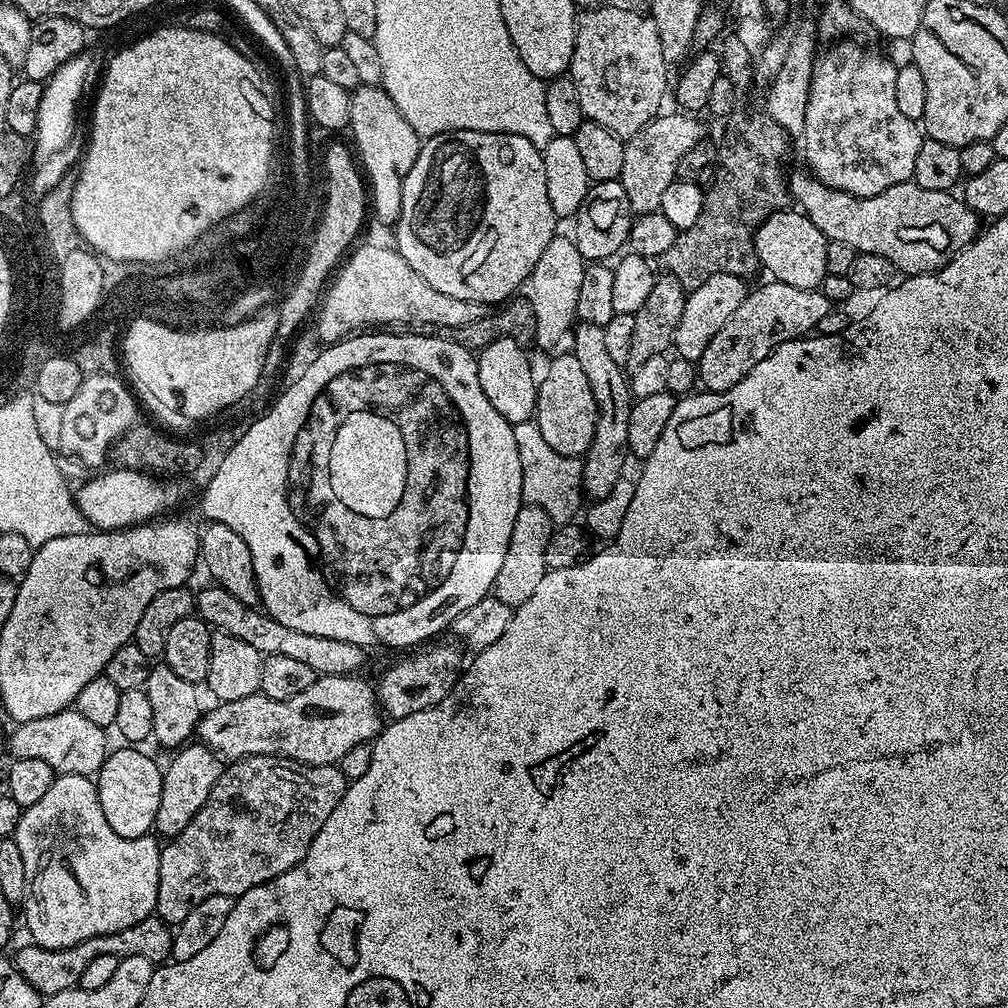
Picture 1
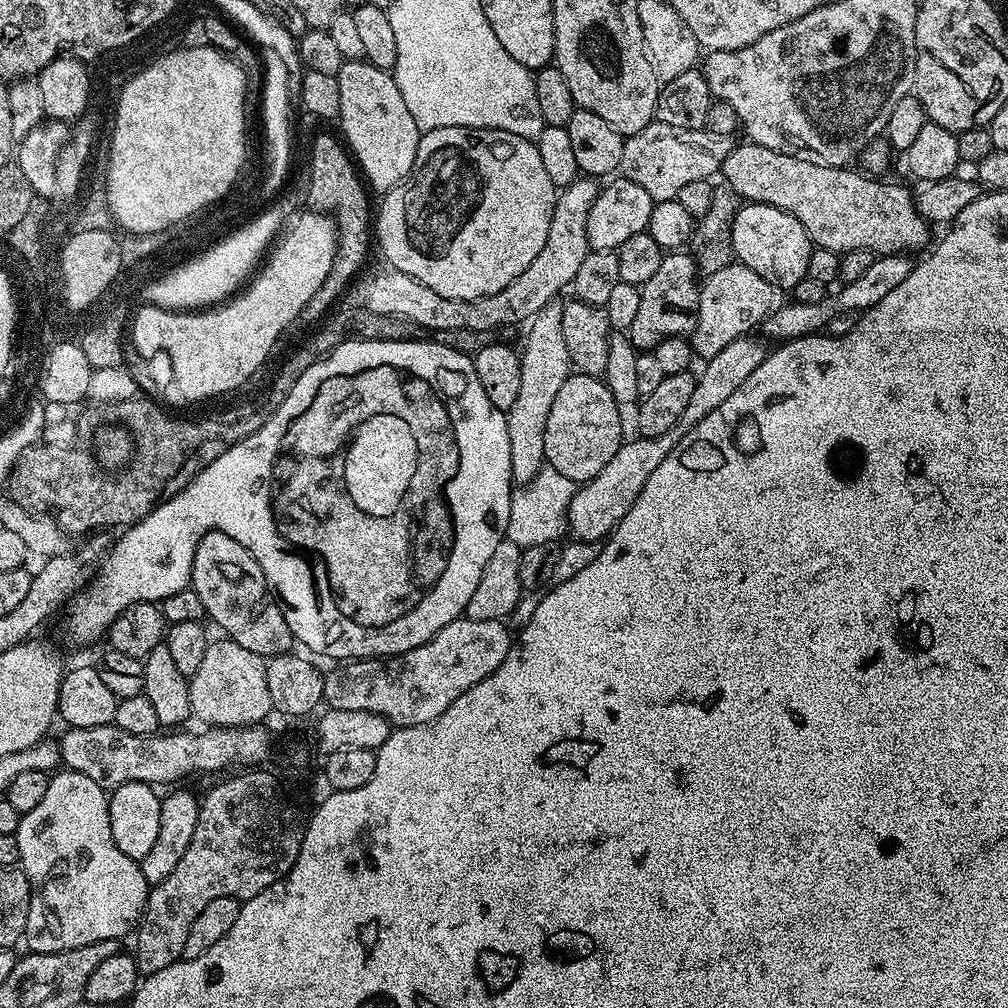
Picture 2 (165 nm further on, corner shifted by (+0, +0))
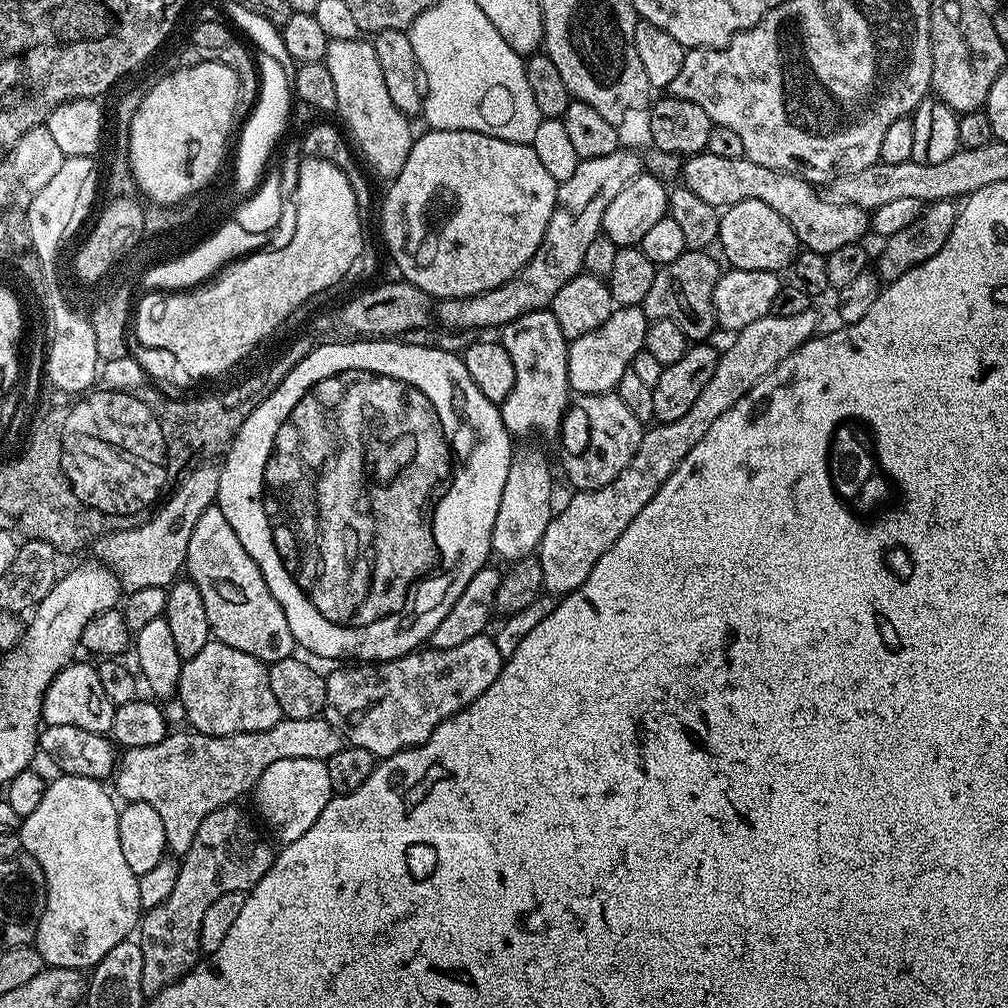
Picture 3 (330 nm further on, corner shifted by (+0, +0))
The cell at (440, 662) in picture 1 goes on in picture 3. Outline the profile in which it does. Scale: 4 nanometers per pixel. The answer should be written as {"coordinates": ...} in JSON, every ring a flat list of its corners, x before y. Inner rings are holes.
{"coordinates":[[282,718,274,726,270,726,270,730,233,736,207,736,195,730,187,731,169,731,164,740,158,742,158,746,127,749,114,773,114,781,116,780,114,792,121,801,129,804,146,802,146,806,154,806,154,810,158,810,158,818,162,818,162,826,166,830,167,849,174,856,183,856,189,852,194,834,198,834,198,826,202,826,202,818,206,818,206,814,224,808,228,804,236,804,243,792,251,793,266,768,274,762,286,758,312,758,328,761,342,747,340,733,335,728,331,728,328,721,323,718,302,718,301,720]]}

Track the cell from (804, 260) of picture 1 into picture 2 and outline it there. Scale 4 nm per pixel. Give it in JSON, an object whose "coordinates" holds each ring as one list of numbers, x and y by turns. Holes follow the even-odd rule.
{"coordinates":[[748,202,737,209,733,218,732,250,735,259,754,270,754,274,762,274,762,278,777,289,790,290,804,280,808,275,813,247,802,222,781,208]]}

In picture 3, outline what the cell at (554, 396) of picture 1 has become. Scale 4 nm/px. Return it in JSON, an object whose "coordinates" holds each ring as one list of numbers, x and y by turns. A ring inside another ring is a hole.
{"coordinates":[[612,392,577,395,569,403,558,433,564,447,564,472,573,489,589,492,612,482,626,466,630,466,630,458,634,458,645,431,645,425,634,418,620,396]]}

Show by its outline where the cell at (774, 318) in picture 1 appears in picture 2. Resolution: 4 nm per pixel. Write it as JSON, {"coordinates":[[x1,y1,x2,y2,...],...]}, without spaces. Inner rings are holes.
{"coordinates":[[908,254,877,255,874,263,858,277,858,282,844,284,837,296,835,293,831,298,822,301,821,304,787,302,788,304,782,305,781,308,779,305,764,321,763,331,768,331,776,339,776,342,787,342,796,340,799,336,810,336,819,333,828,321,833,320,838,313,863,314,878,302,882,302,882,298,886,298,886,294,890,294,890,290,896,289,901,282,906,282,906,278,910,278,914,267,914,260,912,259,913,257]]}

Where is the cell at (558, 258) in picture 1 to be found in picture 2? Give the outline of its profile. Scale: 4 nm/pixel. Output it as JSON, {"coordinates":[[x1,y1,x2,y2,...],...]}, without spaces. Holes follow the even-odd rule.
{"coordinates":[[550,303,529,321,530,330,526,334,524,348,521,347,520,350,521,389,517,401,505,413,510,437,512,479,520,486,530,483,544,466,545,426,551,403,554,402,559,387,572,372,566,338,562,333,562,308,561,303]]}

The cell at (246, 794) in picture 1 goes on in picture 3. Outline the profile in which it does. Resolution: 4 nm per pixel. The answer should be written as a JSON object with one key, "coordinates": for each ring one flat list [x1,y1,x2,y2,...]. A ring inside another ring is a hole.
{"coordinates":[[236,804,214,810,202,818,189,852,179,861,180,873,166,902,147,909,138,925,138,943,142,950,142,990,151,998,166,986,181,980,201,959,200,931,206,910,222,894,247,893,270,870,274,848,256,840,252,820]]}

